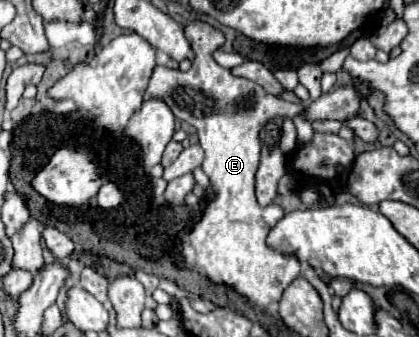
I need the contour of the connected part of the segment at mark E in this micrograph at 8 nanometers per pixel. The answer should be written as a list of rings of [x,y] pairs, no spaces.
[[[195,21],[185,27],[185,35],[195,52],[193,67],[183,73],[157,65],[145,89],[143,101],[151,101],[153,97],[165,101],[177,119],[197,127],[199,143],[205,151],[201,167],[211,179],[213,195],[209,197],[201,219],[189,231],[189,243],[195,249],[199,273],[215,285],[231,287],[251,305],[265,309],[267,305],[277,303],[287,285],[299,277],[299,261],[291,255],[281,255],[273,249],[267,249],[265,245],[269,229],[283,217],[285,211],[276,204],[261,207],[255,199],[259,133],[271,117],[301,115],[305,105],[277,99],[271,93],[265,93],[261,85],[249,79],[233,77],[229,69],[219,67],[213,61],[211,51],[219,49],[225,37],[209,23]]]

